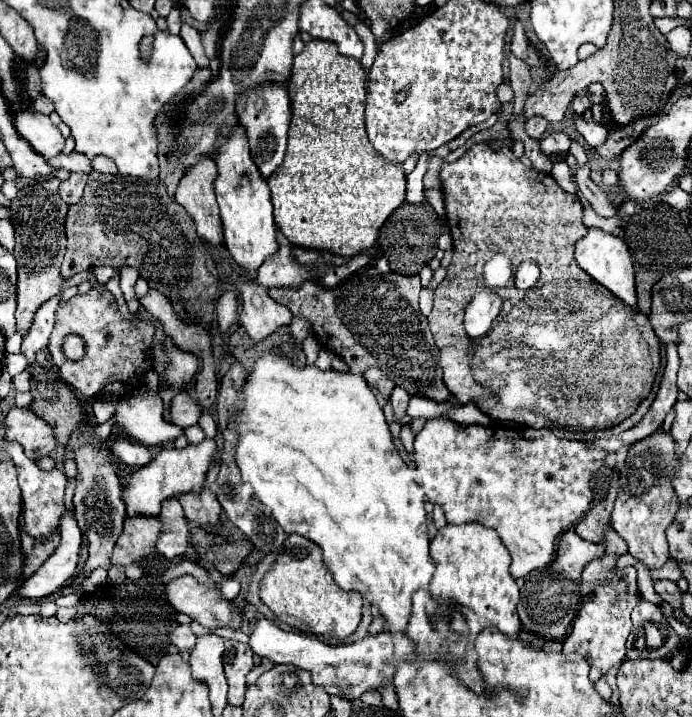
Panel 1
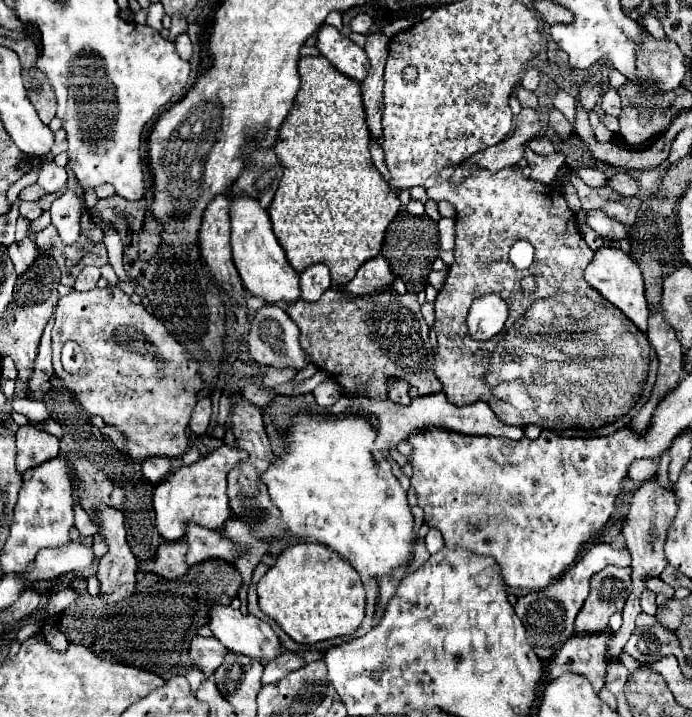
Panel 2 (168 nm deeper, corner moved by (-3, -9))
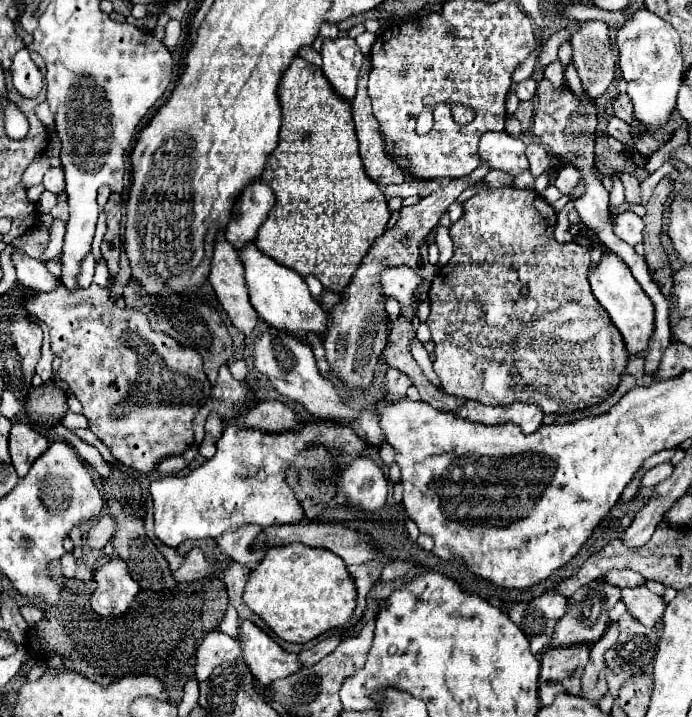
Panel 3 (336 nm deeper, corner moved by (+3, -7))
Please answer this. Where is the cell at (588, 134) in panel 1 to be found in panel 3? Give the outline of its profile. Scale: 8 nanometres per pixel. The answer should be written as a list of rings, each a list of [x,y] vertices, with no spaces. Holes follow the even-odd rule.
[[[554,60],[552,64],[548,64],[546,66],[546,70],[544,70],[544,78],[554,86],[554,88],[558,88],[558,86],[562,86],[562,80],[564,80],[564,74],[562,74],[562,64],[558,62],[558,60]]]

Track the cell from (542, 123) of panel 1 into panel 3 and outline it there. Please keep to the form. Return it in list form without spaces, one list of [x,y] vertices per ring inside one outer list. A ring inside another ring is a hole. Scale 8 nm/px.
[[[532,142],[532,144],[526,146],[526,156],[530,160],[530,172],[532,172],[534,178],[540,176],[550,166],[550,160],[552,160],[548,150],[538,142]]]

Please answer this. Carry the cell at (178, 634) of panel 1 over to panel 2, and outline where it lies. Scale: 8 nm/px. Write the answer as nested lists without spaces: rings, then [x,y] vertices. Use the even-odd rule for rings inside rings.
[[[196,636],[190,646],[190,660],[204,672],[204,678],[210,678],[218,670],[226,654],[228,648],[214,638]]]

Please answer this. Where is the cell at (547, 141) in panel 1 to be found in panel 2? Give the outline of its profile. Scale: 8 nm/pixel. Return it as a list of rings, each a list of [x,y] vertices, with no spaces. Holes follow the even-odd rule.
[[[526,146],[526,152],[524,152],[524,158],[526,158],[528,166],[532,168],[530,178],[534,178],[538,182],[544,182],[544,184],[552,184],[558,168],[564,162],[564,156],[560,152],[556,152],[554,156],[538,156],[528,146]]]

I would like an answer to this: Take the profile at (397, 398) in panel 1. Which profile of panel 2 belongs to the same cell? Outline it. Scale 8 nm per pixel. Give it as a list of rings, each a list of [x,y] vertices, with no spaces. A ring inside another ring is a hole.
[[[396,378],[390,386],[388,386],[388,398],[392,400],[392,402],[398,402],[398,404],[410,404],[410,394],[408,394],[408,388],[410,388],[410,384],[406,382],[406,380],[400,380],[400,378]]]

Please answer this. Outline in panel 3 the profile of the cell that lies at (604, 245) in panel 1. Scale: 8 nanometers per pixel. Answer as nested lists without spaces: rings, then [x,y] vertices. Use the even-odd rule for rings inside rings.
[[[604,252],[602,260],[598,262],[598,266],[588,272],[588,282],[590,282],[592,294],[596,296],[596,300],[600,302],[600,306],[610,314],[612,322],[622,332],[628,352],[636,352],[636,354],[644,352],[646,346],[648,346],[648,338],[650,338],[650,334],[654,330],[652,302],[644,294],[644,290],[640,288],[640,284],[634,280],[634,276],[630,274],[630,270],[622,262],[622,258],[618,258],[618,254]]]

